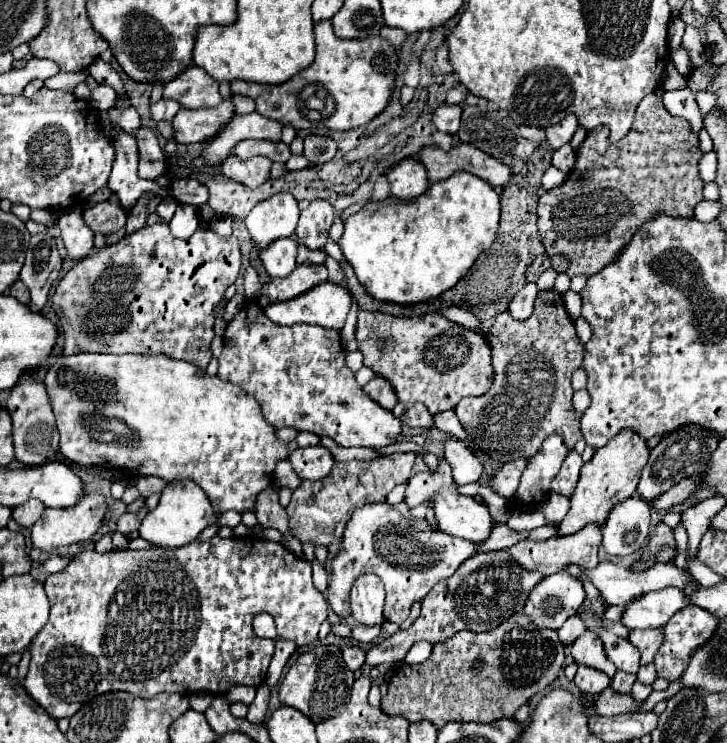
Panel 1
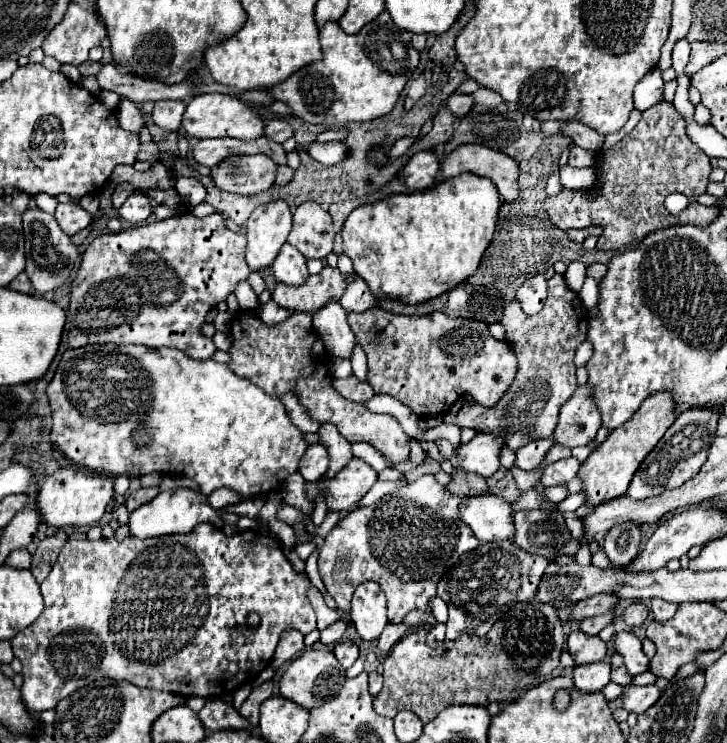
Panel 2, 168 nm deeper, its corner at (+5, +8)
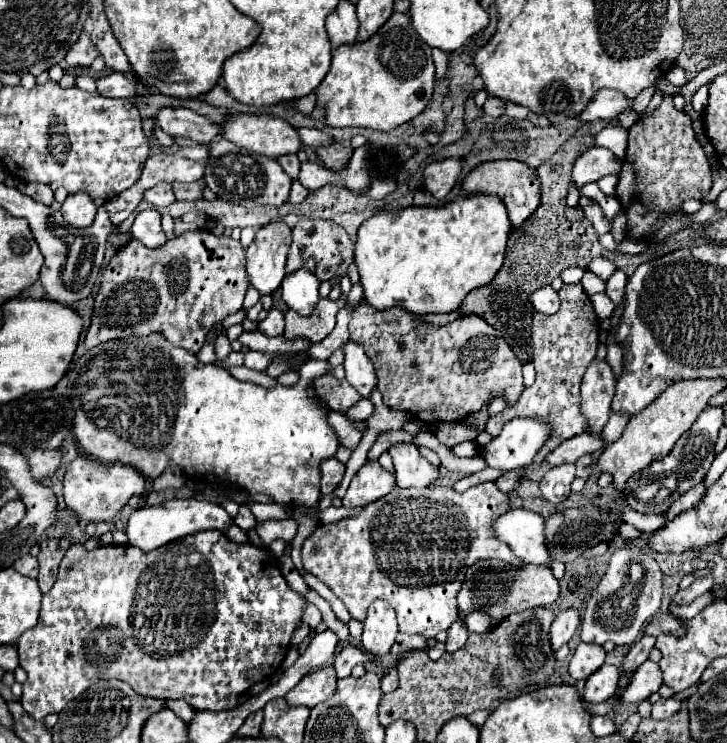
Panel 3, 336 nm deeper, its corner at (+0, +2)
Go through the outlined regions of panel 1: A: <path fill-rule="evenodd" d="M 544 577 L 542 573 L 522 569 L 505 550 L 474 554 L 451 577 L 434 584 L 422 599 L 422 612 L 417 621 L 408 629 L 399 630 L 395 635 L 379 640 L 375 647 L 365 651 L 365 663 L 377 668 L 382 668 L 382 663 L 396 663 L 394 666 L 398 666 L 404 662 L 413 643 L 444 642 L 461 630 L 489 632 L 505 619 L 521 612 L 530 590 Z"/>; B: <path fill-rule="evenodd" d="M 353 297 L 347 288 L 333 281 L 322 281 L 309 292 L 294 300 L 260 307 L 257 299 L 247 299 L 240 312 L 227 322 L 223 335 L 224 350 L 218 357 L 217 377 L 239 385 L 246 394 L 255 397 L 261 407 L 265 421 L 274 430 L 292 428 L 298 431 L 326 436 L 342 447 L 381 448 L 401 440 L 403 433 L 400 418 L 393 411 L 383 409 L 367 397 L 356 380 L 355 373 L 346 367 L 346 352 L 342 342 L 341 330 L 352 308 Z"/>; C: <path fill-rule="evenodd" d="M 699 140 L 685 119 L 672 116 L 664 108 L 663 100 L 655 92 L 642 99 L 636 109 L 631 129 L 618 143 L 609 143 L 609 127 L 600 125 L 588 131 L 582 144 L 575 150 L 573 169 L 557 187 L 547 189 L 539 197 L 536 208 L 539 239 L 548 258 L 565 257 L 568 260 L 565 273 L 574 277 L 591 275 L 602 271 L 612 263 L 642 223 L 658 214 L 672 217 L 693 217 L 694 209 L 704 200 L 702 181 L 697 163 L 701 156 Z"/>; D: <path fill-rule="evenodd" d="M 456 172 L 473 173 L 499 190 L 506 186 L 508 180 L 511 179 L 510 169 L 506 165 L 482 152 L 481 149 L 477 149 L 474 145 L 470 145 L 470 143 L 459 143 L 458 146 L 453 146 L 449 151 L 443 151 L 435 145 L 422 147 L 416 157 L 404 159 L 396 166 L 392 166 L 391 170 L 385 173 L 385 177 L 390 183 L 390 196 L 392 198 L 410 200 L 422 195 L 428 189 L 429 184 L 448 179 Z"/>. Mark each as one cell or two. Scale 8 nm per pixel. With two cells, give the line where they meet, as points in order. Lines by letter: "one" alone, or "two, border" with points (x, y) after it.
A: one
B: two, border (265, 308), (265, 314), (278, 324), (303, 322), (340, 330)
C: one
D: two, border (416, 157), (425, 169), (428, 184)

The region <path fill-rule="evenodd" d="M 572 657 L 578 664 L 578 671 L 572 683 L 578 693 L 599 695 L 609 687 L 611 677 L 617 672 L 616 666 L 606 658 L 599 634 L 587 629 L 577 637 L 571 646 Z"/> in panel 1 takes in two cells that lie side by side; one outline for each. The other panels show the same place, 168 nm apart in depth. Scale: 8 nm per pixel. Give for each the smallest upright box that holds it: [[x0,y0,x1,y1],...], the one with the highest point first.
[[571,629,616,678],[572,664,611,695]]

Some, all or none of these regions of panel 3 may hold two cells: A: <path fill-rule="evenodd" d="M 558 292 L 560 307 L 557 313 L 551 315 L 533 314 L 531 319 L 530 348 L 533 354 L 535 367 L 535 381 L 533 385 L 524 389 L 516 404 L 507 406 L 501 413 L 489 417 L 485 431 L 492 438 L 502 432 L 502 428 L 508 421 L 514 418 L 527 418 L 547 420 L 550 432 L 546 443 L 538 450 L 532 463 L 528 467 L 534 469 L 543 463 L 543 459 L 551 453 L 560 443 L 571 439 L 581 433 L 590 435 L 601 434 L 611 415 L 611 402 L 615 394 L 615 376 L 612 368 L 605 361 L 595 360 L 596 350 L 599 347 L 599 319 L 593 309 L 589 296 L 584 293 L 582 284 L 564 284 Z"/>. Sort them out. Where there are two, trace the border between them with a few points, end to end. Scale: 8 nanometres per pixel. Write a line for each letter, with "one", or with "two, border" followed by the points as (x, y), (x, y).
A: two, border (594, 360), (585, 369), (580, 383), (579, 408), (585, 419), (585, 431)

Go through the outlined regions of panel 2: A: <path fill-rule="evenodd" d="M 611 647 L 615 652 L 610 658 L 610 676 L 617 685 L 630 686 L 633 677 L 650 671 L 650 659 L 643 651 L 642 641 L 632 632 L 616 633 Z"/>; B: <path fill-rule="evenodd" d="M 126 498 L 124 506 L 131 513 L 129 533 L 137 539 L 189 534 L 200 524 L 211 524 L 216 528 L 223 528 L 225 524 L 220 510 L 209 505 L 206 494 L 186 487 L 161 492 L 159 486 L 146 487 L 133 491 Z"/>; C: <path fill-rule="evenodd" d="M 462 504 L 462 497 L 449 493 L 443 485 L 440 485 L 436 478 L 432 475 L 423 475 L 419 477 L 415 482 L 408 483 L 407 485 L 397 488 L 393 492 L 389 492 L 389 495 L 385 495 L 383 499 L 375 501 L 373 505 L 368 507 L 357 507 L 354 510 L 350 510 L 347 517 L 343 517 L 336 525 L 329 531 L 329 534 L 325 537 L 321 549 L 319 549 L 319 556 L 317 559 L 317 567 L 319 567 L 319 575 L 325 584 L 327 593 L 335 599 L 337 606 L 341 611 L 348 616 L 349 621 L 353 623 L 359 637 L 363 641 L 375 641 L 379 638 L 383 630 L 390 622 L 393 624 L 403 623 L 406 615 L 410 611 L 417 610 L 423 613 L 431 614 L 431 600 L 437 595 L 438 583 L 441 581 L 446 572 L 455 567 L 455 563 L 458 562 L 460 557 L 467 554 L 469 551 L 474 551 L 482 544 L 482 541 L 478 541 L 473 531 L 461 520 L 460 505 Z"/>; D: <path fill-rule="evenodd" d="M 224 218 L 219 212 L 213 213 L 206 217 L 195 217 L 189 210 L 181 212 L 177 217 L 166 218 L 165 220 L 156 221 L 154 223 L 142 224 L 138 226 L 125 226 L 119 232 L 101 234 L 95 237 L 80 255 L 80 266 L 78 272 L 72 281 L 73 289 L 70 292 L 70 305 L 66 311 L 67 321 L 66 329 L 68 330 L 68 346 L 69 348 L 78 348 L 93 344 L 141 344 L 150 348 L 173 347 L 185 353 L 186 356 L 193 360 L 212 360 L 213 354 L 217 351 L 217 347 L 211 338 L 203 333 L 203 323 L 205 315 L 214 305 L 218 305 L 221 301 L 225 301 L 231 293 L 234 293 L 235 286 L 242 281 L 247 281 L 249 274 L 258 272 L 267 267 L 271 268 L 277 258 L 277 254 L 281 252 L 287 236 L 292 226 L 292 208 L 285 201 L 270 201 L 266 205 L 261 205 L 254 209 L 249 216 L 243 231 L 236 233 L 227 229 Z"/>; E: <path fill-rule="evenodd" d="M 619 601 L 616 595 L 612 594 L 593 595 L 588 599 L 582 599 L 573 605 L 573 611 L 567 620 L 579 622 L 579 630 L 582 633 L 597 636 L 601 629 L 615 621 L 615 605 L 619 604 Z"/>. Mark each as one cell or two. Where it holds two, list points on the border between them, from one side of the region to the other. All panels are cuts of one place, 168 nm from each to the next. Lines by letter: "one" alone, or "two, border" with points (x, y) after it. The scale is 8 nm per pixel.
A: two, border (615, 652), (620, 654), (627, 672), (632, 677)
B: two, border (159, 491), (152, 499), (140, 504), (130, 512)
C: two, border (348, 616), (354, 590), (365, 580), (373, 580), (385, 595), (387, 618), (390, 621)
D: two, border (243, 231), (246, 241), (245, 261), (251, 272)
E: two, border (614, 606), (593, 616), (583, 618), (579, 622)

